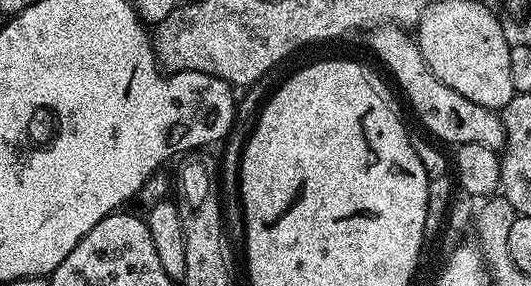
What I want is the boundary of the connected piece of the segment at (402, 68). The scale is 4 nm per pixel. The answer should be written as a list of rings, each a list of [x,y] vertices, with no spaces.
[[[381,25],[370,35],[373,35],[369,39],[370,49],[389,66],[389,71],[393,74],[393,79],[397,82],[398,89],[405,94],[405,99],[413,106],[413,111],[417,114],[418,121],[426,127],[424,130],[428,132],[434,140],[440,141],[439,139],[442,139],[445,143],[453,143],[452,145],[460,145],[463,143],[487,145],[487,149],[496,152],[500,152],[502,148],[504,148],[505,126],[503,125],[500,114],[498,114],[494,108],[479,105],[475,101],[471,101],[467,97],[455,93],[455,89],[443,85],[443,81],[439,81],[439,77],[435,77],[435,73],[431,73],[431,69],[419,49],[416,38],[414,38],[406,28],[396,25]]]

